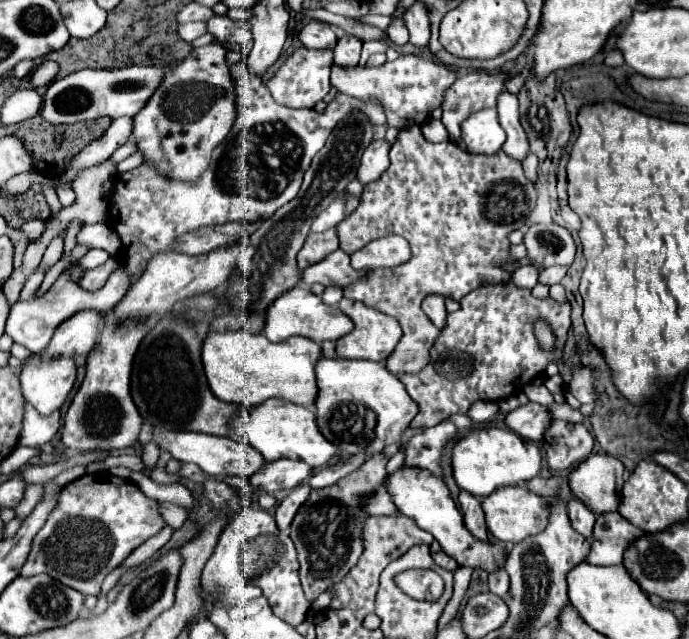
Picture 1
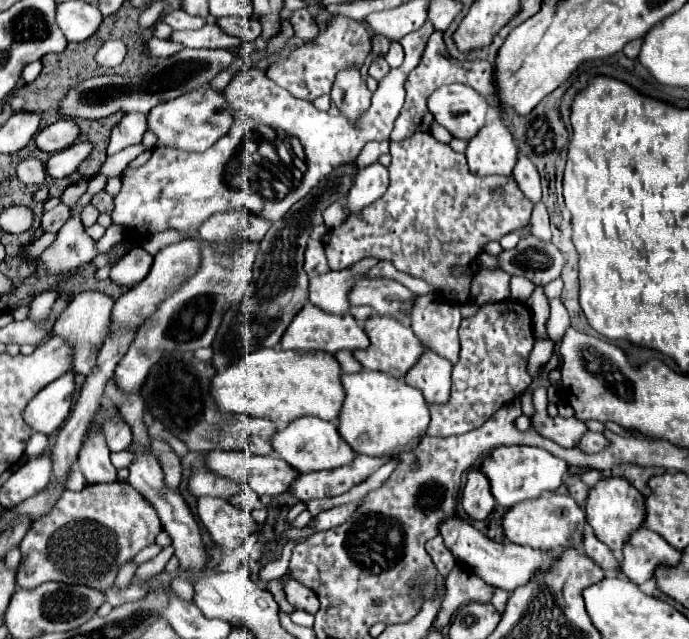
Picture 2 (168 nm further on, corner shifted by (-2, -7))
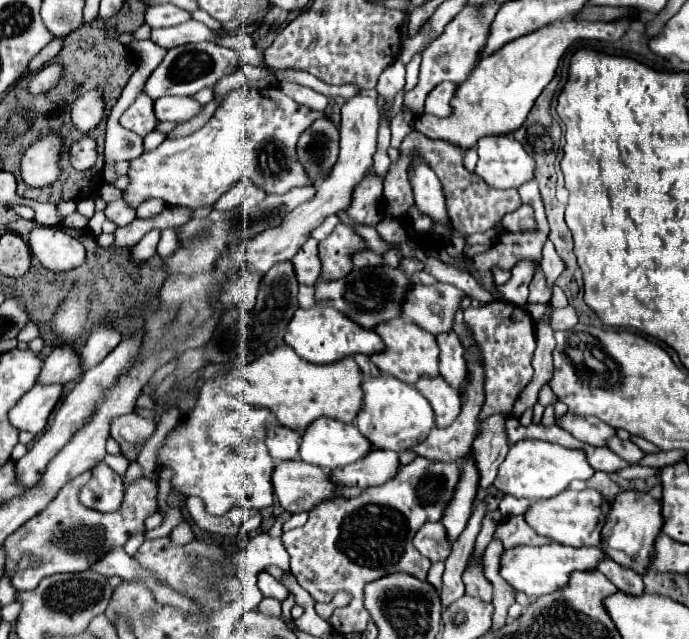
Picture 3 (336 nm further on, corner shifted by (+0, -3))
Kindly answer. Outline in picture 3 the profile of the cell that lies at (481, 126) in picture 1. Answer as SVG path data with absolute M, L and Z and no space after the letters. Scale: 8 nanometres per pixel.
M512 134L502 138L484 138L482 142L478 142L476 150L480 156L476 174L492 188L520 188L524 182L534 178L536 160L522 148L520 142L514 140Z

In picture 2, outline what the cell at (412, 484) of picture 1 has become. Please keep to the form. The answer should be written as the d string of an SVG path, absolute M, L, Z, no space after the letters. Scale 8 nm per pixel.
M458 516L446 518L440 522L440 536L444 538L444 544L458 562L468 566L478 578L482 578L486 584L494 588L502 588L506 592L512 592L516 586L522 586L532 576L532 570L536 568L548 568L554 562L552 552L532 550L530 546L518 546L512 542L494 542L486 538L480 530L476 530L468 520L462 520Z

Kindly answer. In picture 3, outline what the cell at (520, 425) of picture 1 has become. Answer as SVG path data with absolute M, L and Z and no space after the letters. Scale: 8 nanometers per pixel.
M564 414L556 420L556 424L568 430L574 438L592 446L606 446L606 442L616 436L616 430L598 422L598 418L570 418L570 414Z

